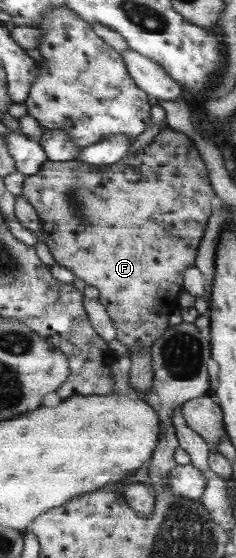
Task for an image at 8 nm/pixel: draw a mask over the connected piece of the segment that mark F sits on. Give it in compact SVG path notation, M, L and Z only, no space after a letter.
M163 129L145 148L134 153L128 153L115 164L98 167L81 159L68 160L67 162L55 162L49 159L43 168L36 174L26 177L22 194L35 208L44 222L47 235L46 243L56 258L59 265L72 271L76 277L84 280L87 285L95 286L100 290L101 304L109 311L110 317L117 325L117 340L124 345L128 352L141 352L152 349L153 345L163 337L170 328L169 318L171 314L181 313L182 308L177 304L177 298L184 290L186 270L196 266L199 247L208 227L210 216L217 204L216 190L210 179L208 166L205 166L201 153L195 148L195 144L185 134L175 132L172 129Z

